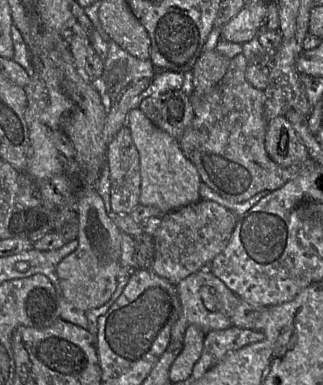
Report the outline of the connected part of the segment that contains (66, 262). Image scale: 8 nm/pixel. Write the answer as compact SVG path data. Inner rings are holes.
M95 188L87 189L79 198L77 204L78 214L78 246L57 265L56 273L60 284L61 296L74 308L88 311L103 306L113 295L118 281L121 254L121 231L107 214L104 202Z

